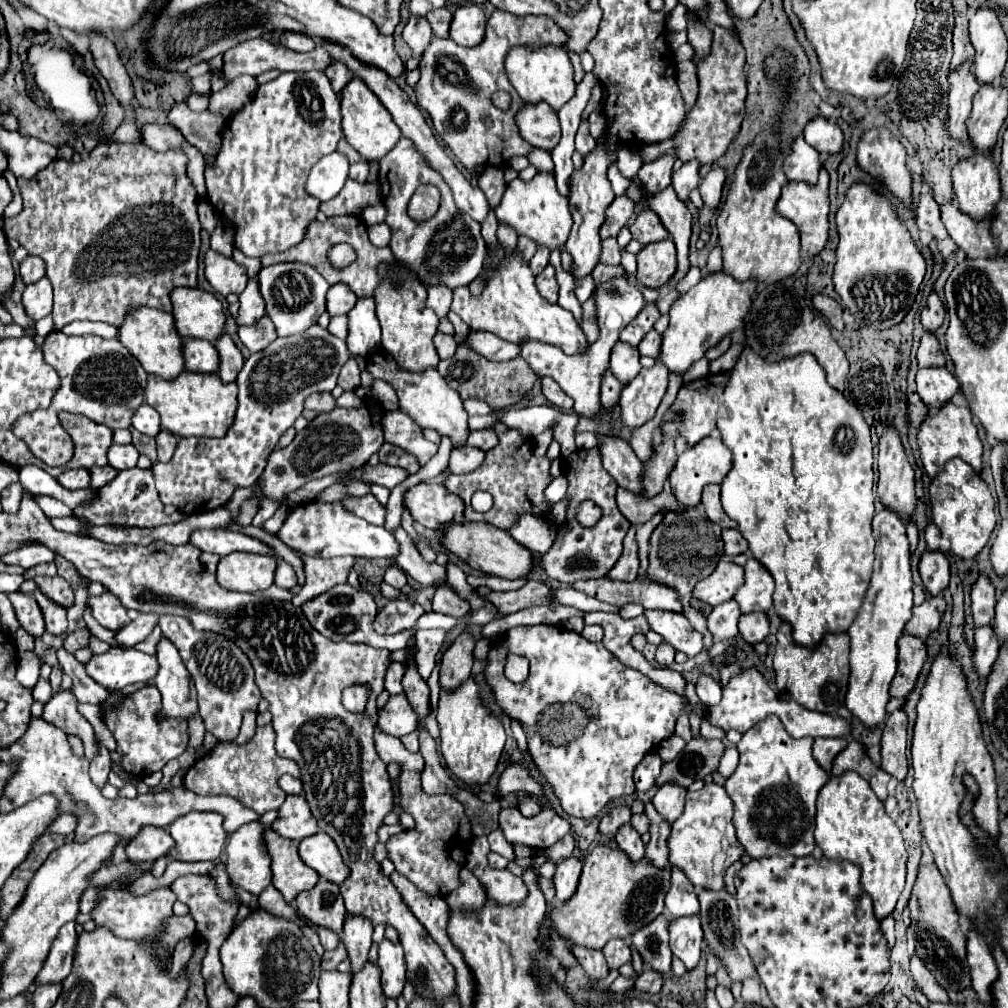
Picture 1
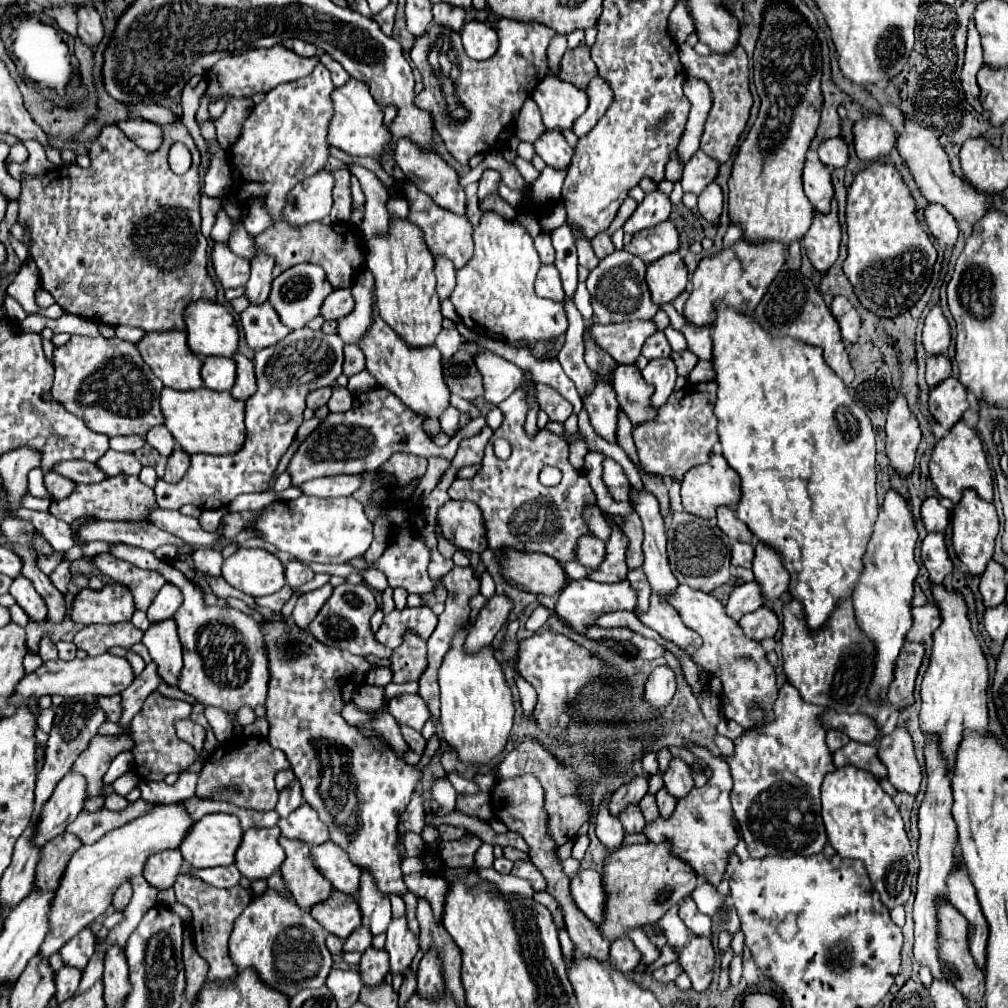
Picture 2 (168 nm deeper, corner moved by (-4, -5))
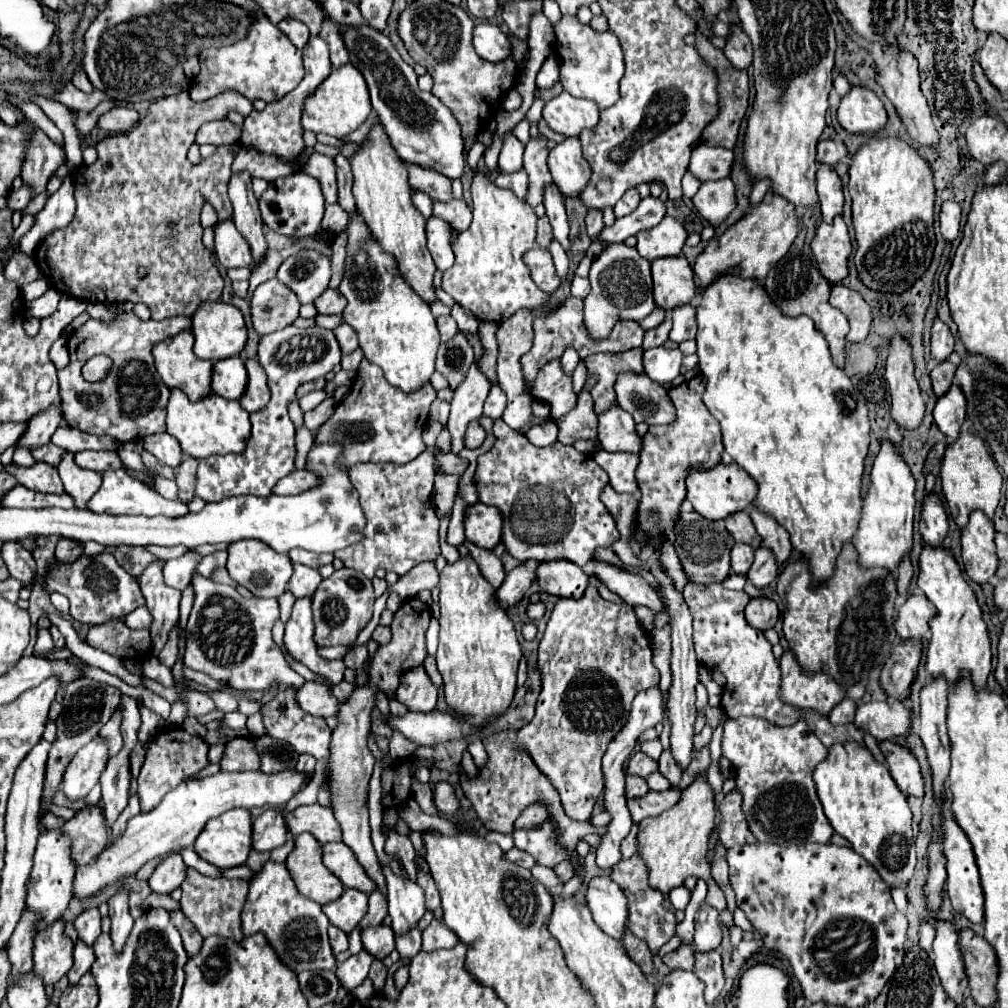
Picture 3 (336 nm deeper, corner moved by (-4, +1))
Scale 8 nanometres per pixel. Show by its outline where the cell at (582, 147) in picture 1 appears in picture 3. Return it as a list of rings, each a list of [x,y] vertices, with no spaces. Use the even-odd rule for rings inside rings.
[[[562,17],[554,27],[556,31],[556,55],[560,55],[560,79],[564,91],[584,99],[592,99],[598,109],[608,109],[618,101],[618,83],[624,75],[624,59],[618,37],[610,31],[596,33],[590,25],[578,23],[576,17]]]

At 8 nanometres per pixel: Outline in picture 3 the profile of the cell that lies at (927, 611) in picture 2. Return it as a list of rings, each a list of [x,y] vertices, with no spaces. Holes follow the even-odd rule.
[[[910,595],[898,609],[894,627],[902,639],[920,639],[924,633],[928,633],[928,621],[934,617],[934,613],[934,605],[930,605],[924,595]]]

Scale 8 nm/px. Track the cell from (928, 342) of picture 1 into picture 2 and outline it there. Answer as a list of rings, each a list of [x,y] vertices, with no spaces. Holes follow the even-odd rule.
[[[932,355],[926,363],[926,383],[930,387],[936,387],[944,379],[952,375],[952,365],[946,355]]]

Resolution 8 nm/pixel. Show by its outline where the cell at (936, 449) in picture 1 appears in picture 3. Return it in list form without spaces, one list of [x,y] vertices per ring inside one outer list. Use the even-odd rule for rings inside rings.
[[[962,431],[958,439],[946,447],[942,467],[940,467],[940,479],[942,479],[942,491],[950,507],[950,513],[960,527],[968,523],[968,515],[974,509],[982,509],[990,519],[994,517],[994,511],[1000,501],[1002,475],[996,469],[996,463],[988,455],[988,449],[978,435]]]

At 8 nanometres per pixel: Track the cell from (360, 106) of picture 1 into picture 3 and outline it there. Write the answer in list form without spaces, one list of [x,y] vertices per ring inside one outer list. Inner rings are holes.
[[[346,63],[340,69],[332,69],[330,77],[316,89],[314,95],[306,99],[306,107],[302,113],[302,127],[314,133],[326,133],[332,137],[348,137],[352,131],[356,131],[372,113],[370,109],[370,97],[366,93],[366,81],[354,65]]]

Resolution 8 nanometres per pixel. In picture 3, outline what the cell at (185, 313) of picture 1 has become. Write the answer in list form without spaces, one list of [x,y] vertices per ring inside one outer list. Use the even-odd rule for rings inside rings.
[[[206,301],[206,305],[198,307],[198,313],[194,313],[192,317],[192,333],[196,337],[194,353],[200,359],[208,359],[208,361],[234,357],[246,345],[246,325],[244,325],[242,313],[234,305],[228,305],[222,301]]]

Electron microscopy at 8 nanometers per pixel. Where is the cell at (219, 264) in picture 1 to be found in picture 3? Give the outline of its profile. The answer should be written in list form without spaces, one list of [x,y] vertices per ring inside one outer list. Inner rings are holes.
[[[224,221],[214,227],[214,251],[226,269],[250,265],[250,247],[232,221]]]

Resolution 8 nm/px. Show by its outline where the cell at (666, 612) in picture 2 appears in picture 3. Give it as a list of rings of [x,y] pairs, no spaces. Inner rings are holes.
[[[594,563],[594,575],[616,595],[620,595],[628,605],[644,605],[654,611],[654,615],[664,613],[662,599],[658,597],[656,589],[644,581],[640,575],[626,573],[618,567],[604,565],[604,563]]]

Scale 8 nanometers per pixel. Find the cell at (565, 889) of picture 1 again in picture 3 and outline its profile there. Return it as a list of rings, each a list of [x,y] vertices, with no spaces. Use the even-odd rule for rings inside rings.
[[[592,877],[586,891],[586,903],[598,927],[610,937],[622,939],[628,921],[628,907],[622,889],[610,877]]]

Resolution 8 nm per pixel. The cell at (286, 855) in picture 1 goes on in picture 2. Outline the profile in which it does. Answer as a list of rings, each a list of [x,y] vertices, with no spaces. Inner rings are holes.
[[[280,837],[280,845],[286,851],[286,861],[280,867],[280,873],[294,901],[306,911],[316,903],[326,901],[332,893],[332,883],[324,879],[320,871],[314,867],[310,845],[286,837]]]

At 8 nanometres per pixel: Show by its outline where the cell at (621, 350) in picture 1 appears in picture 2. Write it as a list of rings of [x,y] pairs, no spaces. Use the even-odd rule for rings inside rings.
[[[618,365],[612,375],[612,387],[616,391],[620,409],[634,425],[654,421],[658,415],[650,403],[654,387],[642,379],[642,373],[636,365]]]

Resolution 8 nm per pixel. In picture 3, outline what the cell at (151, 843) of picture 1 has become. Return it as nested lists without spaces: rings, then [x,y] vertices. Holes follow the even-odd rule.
[[[172,853],[172,855],[168,855],[164,861],[160,861],[156,865],[156,869],[150,875],[148,883],[150,883],[150,889],[154,893],[168,895],[170,891],[174,891],[174,889],[178,889],[182,885],[184,877],[186,877],[186,865],[182,861],[182,855]]]

